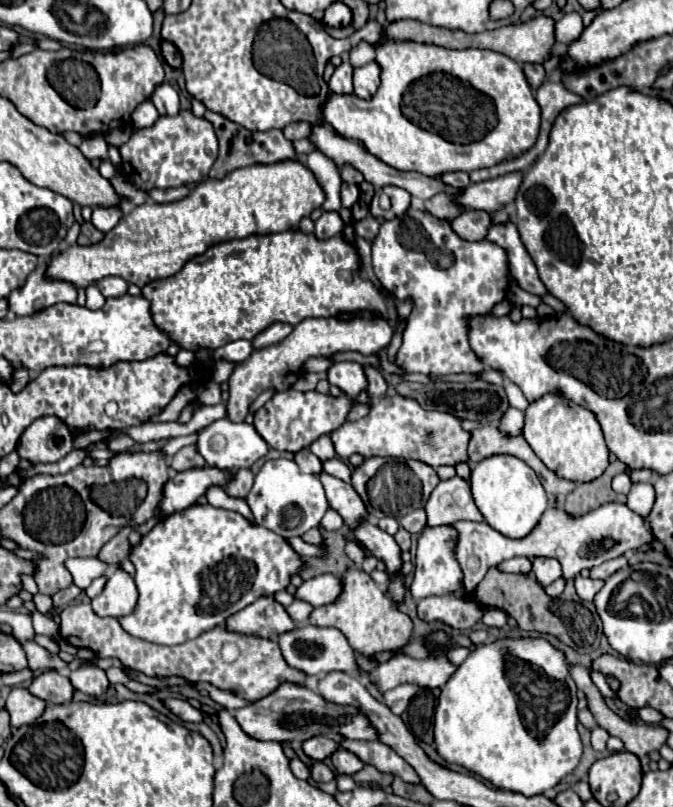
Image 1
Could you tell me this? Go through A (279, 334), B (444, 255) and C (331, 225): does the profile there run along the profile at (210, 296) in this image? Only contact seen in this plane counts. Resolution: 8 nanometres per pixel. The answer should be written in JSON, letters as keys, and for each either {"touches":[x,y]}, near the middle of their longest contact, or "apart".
{"A":{"touches":[271,324]},"B":{"touches":[401,341]},"C":{"touches":[325,239]}}

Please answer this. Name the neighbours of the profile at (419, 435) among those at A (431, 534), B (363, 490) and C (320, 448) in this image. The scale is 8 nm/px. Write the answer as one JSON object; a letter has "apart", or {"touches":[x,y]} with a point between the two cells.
{"A":"apart","B":{"touches":[403,457]},"C":{"touches":[333,445]}}

